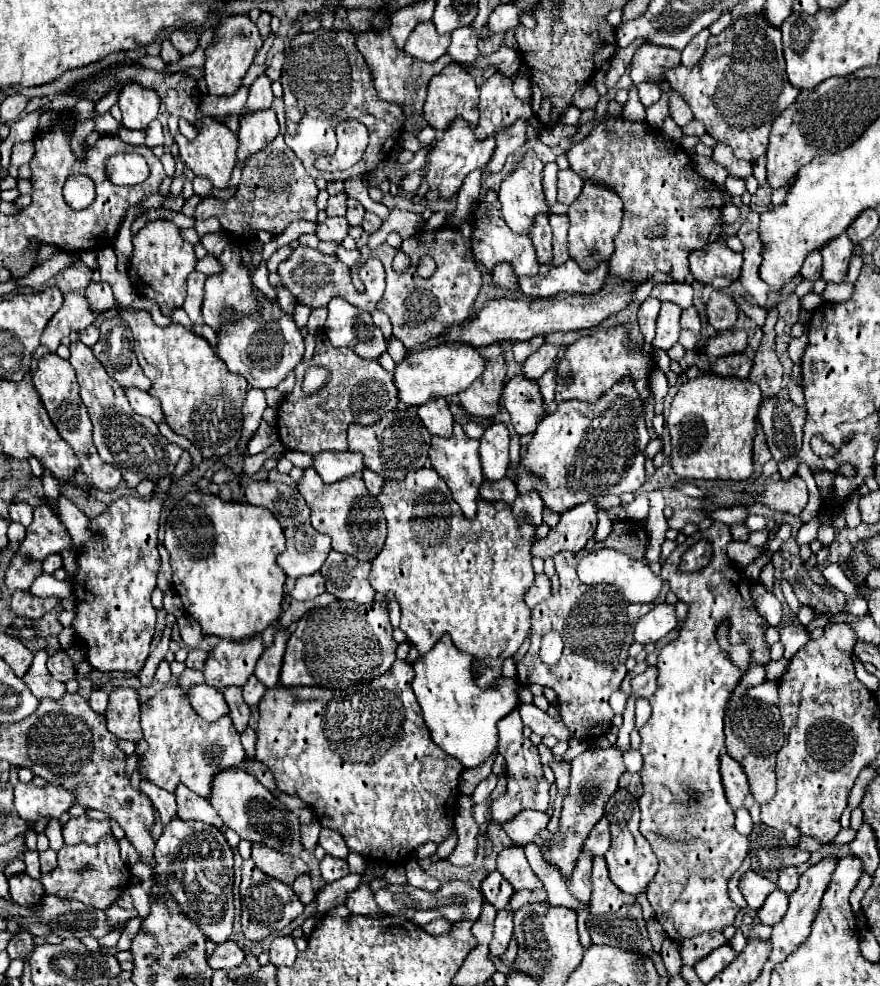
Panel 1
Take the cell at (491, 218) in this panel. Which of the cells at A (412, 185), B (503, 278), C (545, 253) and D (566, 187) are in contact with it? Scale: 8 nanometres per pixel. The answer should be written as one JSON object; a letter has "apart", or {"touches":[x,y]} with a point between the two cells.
{"A":"apart","B":{"touches":[509,264]},"C":{"touches":[534,249]},"D":"apart"}

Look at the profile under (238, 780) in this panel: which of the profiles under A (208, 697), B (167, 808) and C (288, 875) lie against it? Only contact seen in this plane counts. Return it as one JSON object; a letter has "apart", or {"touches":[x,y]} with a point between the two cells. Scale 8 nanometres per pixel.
{"A":"apart","B":"apart","C":{"touches":[277,850]}}

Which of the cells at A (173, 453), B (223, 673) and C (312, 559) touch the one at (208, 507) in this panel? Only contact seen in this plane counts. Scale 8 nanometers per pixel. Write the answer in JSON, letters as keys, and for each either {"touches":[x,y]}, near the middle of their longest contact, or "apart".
{"A":"apart","B":{"touches":[240,640]},"C":{"touches":[280,554]}}

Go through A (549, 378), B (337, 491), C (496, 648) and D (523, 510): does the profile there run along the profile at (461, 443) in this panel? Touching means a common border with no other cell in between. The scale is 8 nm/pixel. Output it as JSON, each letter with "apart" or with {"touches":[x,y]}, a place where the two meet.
{"A":"apart","B":"apart","C":{"touches":[454,498]},"D":"apart"}

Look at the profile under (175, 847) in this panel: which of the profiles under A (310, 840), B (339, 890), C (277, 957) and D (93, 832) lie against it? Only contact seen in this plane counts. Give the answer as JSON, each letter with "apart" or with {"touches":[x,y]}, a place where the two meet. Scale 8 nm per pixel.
{"A":"apart","B":"apart","C":"apart","D":"apart"}

